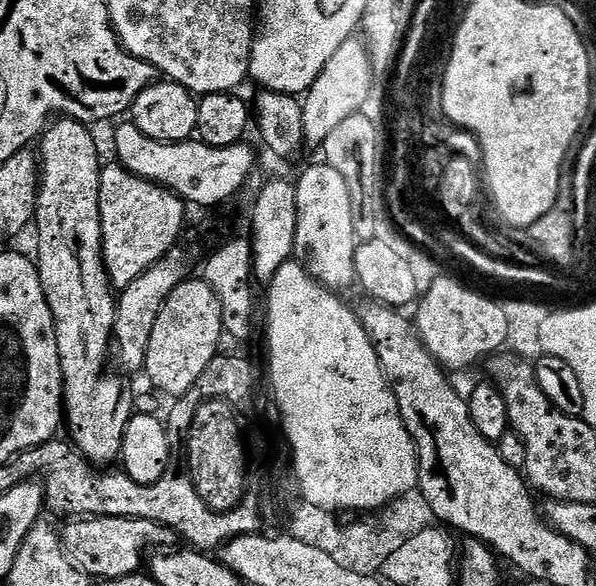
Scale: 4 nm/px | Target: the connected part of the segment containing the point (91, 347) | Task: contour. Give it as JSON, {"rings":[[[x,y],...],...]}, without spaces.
{"rings":[[[58,118],[40,137],[40,179],[34,224],[38,228],[36,263],[48,306],[52,310],[56,346],[60,350],[64,420],[70,424],[69,439],[95,466],[107,466],[122,455],[128,422],[136,414],[135,393],[118,376],[106,376],[106,359],[112,356],[112,337],[118,302],[115,289],[102,259],[102,223],[100,222],[100,178],[103,161],[98,161],[98,144],[87,125],[79,120]]]}

